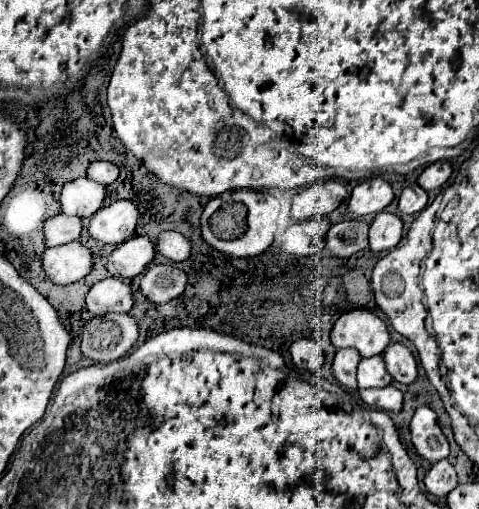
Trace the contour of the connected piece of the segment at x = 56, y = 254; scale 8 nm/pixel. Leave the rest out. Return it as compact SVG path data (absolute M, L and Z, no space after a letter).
M80 241L50 247L42 253L42 267L52 283L70 285L90 273L92 253Z

